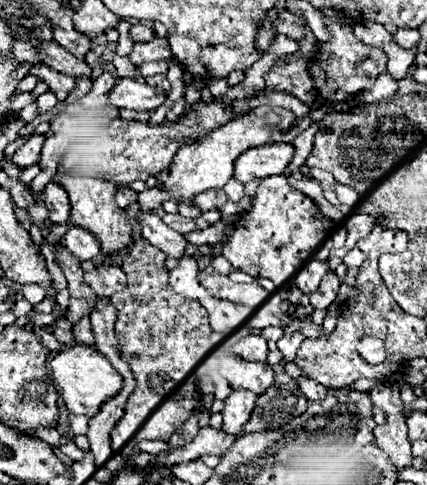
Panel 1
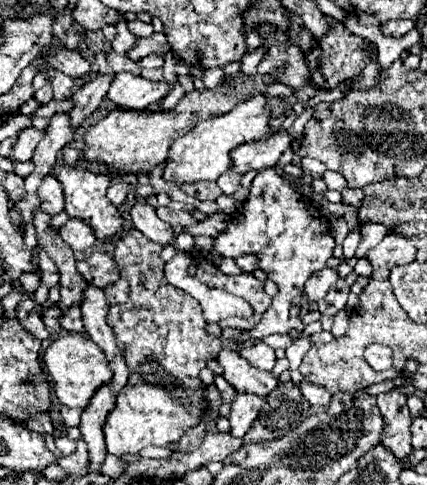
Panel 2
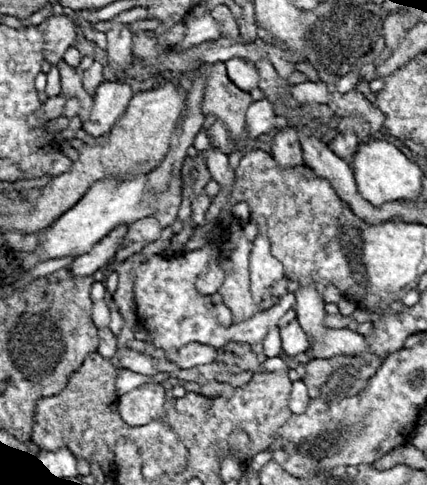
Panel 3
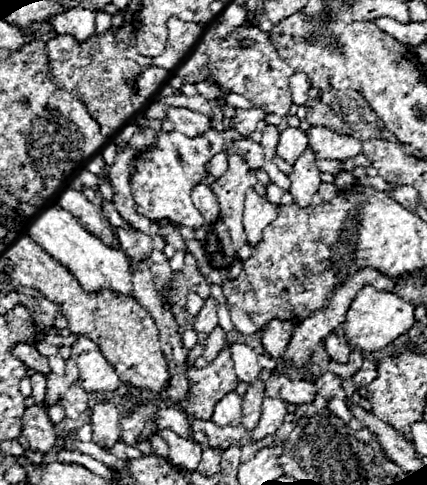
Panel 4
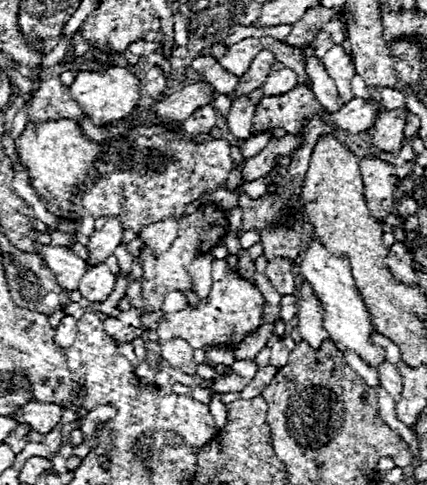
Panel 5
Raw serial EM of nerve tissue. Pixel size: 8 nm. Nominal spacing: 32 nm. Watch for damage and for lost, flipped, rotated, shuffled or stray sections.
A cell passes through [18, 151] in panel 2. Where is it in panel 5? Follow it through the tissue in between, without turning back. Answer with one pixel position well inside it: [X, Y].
[341, 70]

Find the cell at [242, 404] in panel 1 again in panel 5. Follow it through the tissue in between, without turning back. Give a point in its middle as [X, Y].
[68, 270]

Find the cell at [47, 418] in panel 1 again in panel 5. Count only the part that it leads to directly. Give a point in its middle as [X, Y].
[123, 18]

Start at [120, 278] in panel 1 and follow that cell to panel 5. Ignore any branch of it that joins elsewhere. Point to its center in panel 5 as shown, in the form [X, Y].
[203, 120]

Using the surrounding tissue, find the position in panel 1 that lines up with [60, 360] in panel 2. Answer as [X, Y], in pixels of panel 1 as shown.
[67, 368]

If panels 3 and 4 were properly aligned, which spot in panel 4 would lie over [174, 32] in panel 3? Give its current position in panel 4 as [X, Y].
[161, 448]

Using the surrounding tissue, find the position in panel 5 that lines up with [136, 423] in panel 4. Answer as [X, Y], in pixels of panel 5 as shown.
[365, 114]

